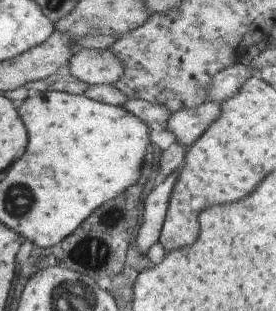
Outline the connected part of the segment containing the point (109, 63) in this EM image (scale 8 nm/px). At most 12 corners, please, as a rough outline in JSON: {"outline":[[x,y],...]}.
{"outline":[[111,49],[74,52],[66,73],[85,83],[114,83],[123,65]]}

